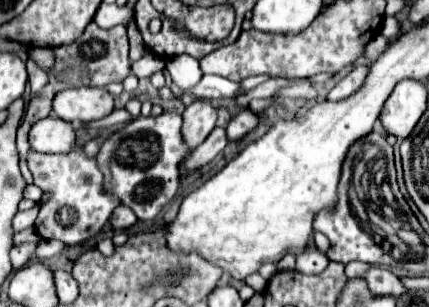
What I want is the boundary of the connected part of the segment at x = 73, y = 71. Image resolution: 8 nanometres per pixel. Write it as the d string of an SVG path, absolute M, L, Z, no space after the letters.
M90 22L90 26L84 30L84 34L66 46L56 46L52 48L54 52L54 66L48 74L48 84L44 90L36 96L32 96L26 116L18 128L18 152L20 152L20 170L24 180L30 184L32 174L26 166L26 154L30 150L28 144L28 132L34 122L40 118L46 118L48 112L52 112L52 98L56 92L66 90L66 88L80 88L80 86L106 86L110 82L122 82L130 74L130 60L128 60L128 36L126 36L126 26L114 26L110 30L102 30L96 22Z

